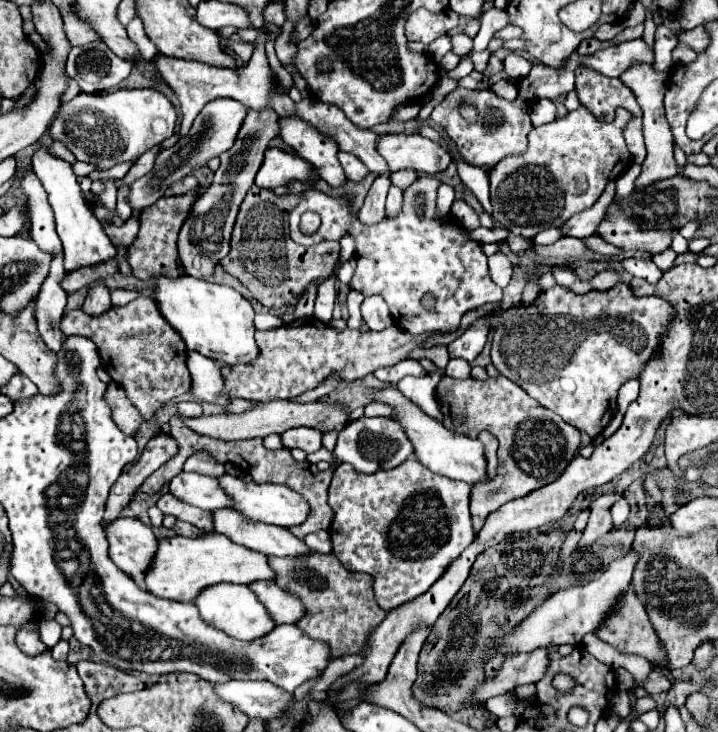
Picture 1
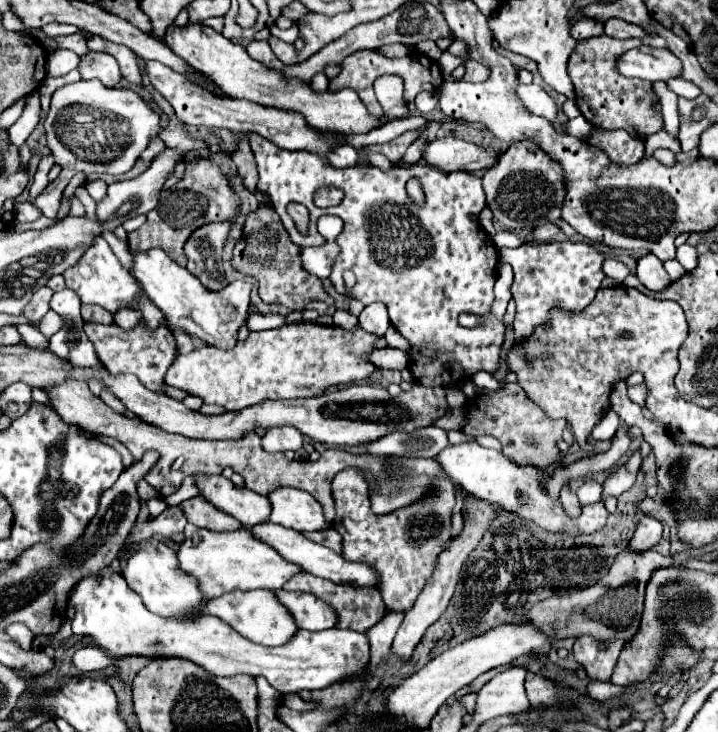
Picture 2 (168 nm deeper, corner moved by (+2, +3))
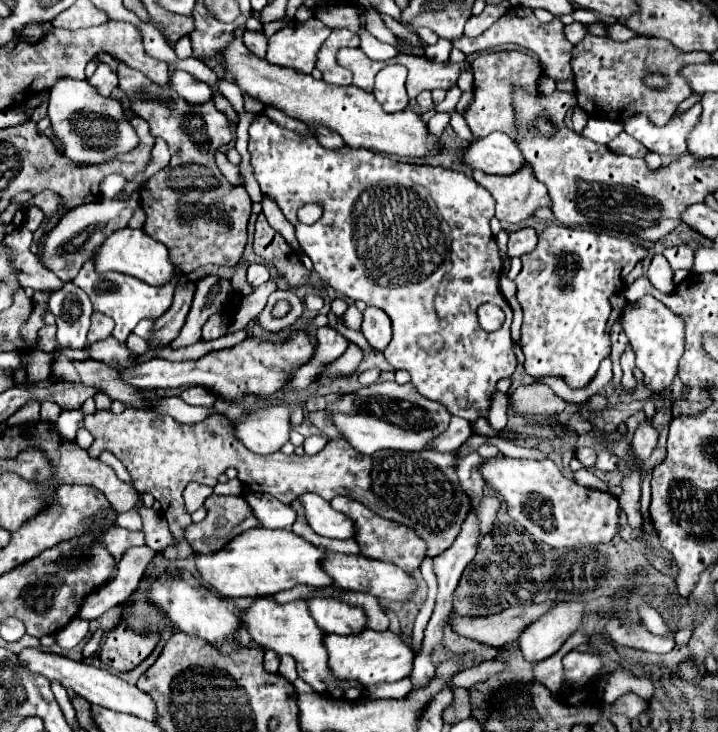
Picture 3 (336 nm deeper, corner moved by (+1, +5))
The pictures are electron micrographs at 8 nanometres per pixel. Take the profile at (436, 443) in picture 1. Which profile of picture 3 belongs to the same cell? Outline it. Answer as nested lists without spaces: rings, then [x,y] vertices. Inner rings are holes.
[[[490,458],[480,466],[480,472],[506,502],[512,520],[534,536],[534,540],[540,540],[552,548],[606,544],[622,532],[618,498],[610,492],[578,486],[572,478],[566,478],[552,460]]]

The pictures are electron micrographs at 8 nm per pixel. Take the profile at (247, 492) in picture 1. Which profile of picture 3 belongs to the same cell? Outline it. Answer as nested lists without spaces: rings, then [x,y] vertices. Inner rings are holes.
[[[302,494],[300,502],[304,504],[308,524],[314,528],[316,534],[326,538],[338,538],[338,540],[348,540],[356,536],[354,522],[346,514],[336,512],[330,506],[330,502],[322,500],[316,494]]]

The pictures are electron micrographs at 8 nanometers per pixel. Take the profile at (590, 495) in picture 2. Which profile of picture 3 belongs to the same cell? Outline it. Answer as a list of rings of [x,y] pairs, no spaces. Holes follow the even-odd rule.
[[[602,450],[598,454],[598,462],[596,462],[596,468],[602,470],[602,472],[611,472],[618,468],[619,459],[617,456],[614,456],[612,452],[606,452]]]

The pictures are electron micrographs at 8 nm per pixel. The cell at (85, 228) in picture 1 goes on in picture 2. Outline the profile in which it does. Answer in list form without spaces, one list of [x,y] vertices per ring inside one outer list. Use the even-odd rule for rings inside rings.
[[[95,236],[93,244],[79,258],[79,264],[67,268],[63,272],[63,278],[67,282],[67,288],[71,288],[71,290],[75,290],[79,294],[81,302],[99,304],[99,306],[107,308],[109,312],[117,312],[119,308],[129,308],[131,300],[135,298],[135,294],[139,290],[133,276],[119,264],[117,256],[113,254],[109,244],[101,236]]]

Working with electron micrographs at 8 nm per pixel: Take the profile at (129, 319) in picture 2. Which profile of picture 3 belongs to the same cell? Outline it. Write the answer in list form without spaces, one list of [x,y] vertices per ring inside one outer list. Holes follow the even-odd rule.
[[[131,333],[128,336],[126,346],[129,348],[131,353],[135,355],[143,355],[150,349],[150,346],[148,348],[148,343],[146,340],[136,336],[134,333]]]

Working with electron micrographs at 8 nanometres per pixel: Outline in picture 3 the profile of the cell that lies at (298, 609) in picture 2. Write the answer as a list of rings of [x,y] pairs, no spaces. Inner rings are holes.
[[[312,598],[308,606],[316,624],[328,634],[360,634],[366,630],[366,614],[360,606],[334,598]]]

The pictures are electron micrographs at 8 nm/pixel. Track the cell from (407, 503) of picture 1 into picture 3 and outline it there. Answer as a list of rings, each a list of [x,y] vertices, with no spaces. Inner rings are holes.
[[[336,496],[332,502],[332,508],[352,516],[352,522],[356,522],[356,542],[360,544],[360,550],[366,558],[376,558],[376,560],[384,560],[384,562],[392,562],[396,566],[400,566],[404,572],[416,572],[418,566],[424,560],[424,540],[416,536],[414,530],[408,530],[402,524],[396,524],[392,520],[384,520],[378,514],[374,514],[372,510],[368,510],[366,506],[362,506],[360,502],[348,498],[348,496]]]

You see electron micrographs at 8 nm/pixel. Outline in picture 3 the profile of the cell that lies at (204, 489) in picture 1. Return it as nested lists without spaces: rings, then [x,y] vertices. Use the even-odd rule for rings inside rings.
[[[246,492],[244,498],[248,498],[252,512],[256,514],[264,528],[290,528],[296,522],[296,512],[292,510],[292,506],[282,504],[270,494]]]

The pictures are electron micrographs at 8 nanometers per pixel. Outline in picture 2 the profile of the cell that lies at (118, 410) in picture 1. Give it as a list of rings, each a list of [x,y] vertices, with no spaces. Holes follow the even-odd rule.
[[[103,390],[99,396],[101,396],[101,400],[103,400],[107,406],[111,406],[115,412],[121,412],[121,414],[125,412],[125,404],[123,404],[111,390]]]

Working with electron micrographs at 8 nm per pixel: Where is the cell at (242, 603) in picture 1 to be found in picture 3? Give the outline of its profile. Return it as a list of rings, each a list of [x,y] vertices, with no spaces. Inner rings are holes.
[[[258,598],[254,604],[242,612],[244,614],[244,624],[248,632],[252,634],[254,642],[264,648],[264,650],[274,650],[276,654],[290,654],[296,664],[298,664],[298,676],[308,682],[314,692],[330,696],[330,698],[340,698],[340,700],[358,700],[364,696],[366,688],[360,682],[342,682],[332,676],[330,666],[328,666],[328,650],[324,646],[324,636],[326,632],[318,628],[314,622],[306,600],[294,600],[288,604],[278,604],[274,598]]]

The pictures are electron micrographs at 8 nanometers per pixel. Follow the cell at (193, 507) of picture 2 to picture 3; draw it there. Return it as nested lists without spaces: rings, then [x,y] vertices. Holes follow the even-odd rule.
[[[210,496],[204,506],[208,508],[208,516],[198,522],[198,524],[190,524],[184,530],[184,538],[188,540],[188,544],[192,546],[192,550],[196,554],[214,554],[218,550],[222,550],[232,538],[236,538],[238,534],[244,534],[252,528],[258,528],[260,522],[254,516],[250,504],[244,500],[244,496]]]

